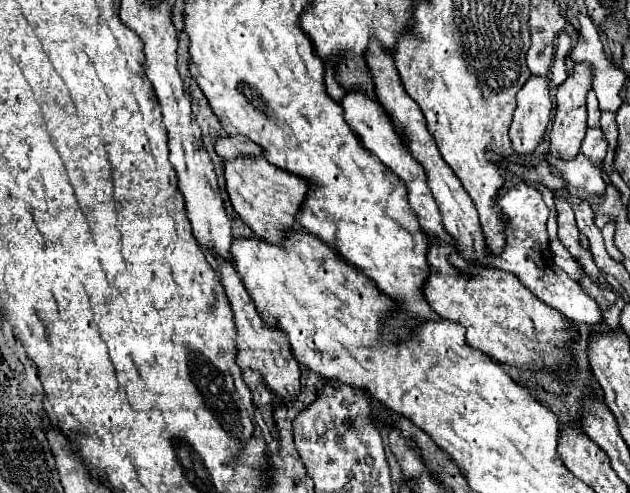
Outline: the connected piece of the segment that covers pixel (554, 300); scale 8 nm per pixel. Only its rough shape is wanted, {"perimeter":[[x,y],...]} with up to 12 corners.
{"perimeter":[[520,182],[498,198],[508,242],[483,265],[588,326],[598,302],[552,262],[550,210]]}

